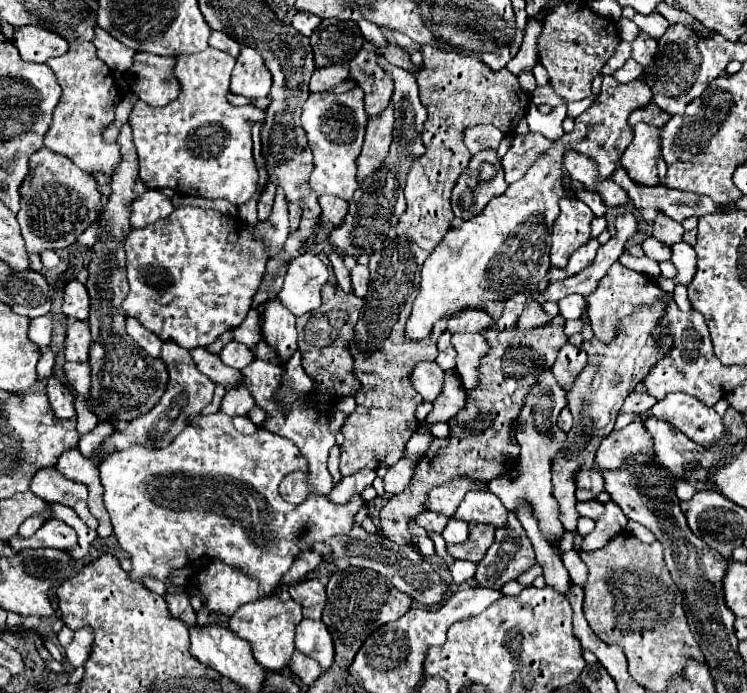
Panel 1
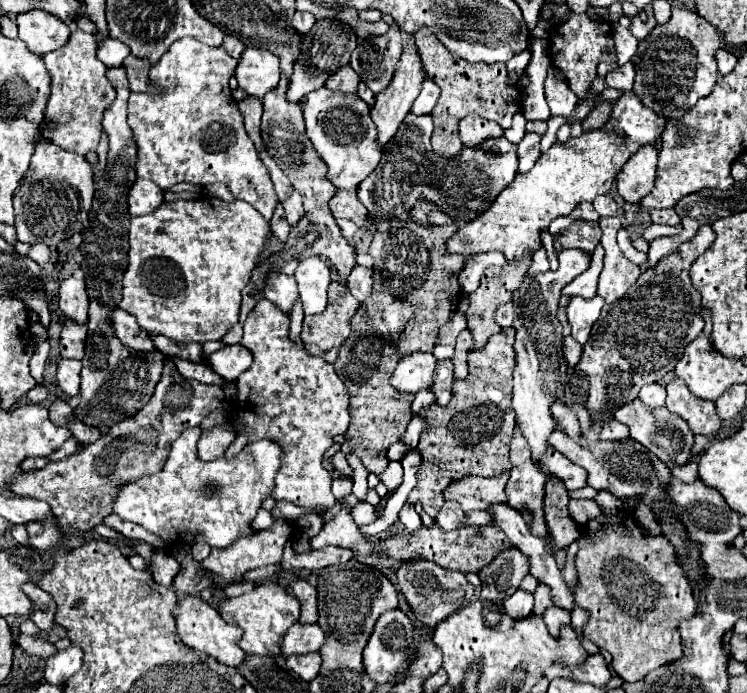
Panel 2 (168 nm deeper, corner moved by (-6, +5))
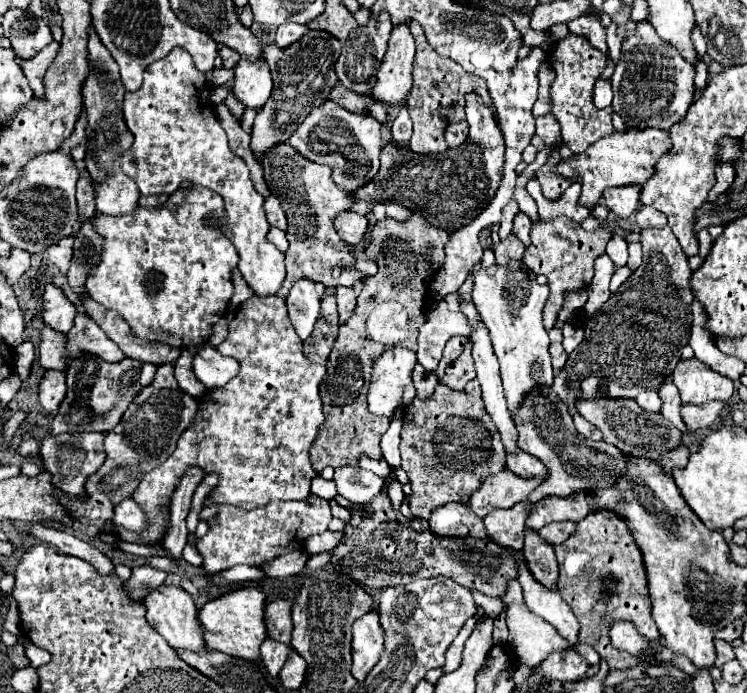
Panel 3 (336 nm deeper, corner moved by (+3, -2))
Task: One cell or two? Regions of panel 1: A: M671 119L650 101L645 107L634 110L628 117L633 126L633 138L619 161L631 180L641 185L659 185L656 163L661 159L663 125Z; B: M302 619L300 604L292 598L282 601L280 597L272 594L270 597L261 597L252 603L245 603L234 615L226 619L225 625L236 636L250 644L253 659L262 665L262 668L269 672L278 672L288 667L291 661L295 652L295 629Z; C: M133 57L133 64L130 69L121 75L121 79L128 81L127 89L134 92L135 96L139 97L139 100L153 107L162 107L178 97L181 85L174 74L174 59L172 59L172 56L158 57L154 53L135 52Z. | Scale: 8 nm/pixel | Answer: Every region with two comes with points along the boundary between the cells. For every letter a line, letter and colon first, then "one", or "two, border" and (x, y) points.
A: two, border (632, 125), (638, 121), (645, 121), (662, 126)
B: one
C: one

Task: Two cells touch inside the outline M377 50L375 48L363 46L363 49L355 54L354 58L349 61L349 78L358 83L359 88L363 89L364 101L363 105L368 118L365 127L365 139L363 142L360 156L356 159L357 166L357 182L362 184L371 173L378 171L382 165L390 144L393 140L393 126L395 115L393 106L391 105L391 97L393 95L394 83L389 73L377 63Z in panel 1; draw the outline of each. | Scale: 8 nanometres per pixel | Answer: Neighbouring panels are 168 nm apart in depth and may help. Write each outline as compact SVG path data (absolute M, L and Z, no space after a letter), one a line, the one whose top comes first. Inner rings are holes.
M363 46L349 61L349 78L363 89L366 114L369 118L379 117L391 104L394 83L389 73L377 63L377 50Z
M389 104L379 117L368 118L365 127L365 139L360 156L356 159L357 182L362 184L371 173L382 165L393 140L395 115Z

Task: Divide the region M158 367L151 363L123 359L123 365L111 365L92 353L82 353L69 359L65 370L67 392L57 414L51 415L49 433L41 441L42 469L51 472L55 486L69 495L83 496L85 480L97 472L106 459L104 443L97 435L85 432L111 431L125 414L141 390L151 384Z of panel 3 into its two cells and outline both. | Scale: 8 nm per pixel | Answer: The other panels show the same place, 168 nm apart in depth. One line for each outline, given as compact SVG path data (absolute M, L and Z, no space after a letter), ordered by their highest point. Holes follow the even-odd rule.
M82 353L69 359L65 370L67 392L57 414L51 415L49 432L53 436L76 435L85 432L111 431L125 414L141 390L151 384L158 367L151 363L123 359L123 365L111 365L92 353Z
M51 432L40 444L40 456L42 459L42 469L51 472L52 480L55 486L69 495L83 496L86 494L84 490L85 480L92 473L97 472L106 459L105 451L103 451L104 443L99 441L97 435L60 435L53 436Z

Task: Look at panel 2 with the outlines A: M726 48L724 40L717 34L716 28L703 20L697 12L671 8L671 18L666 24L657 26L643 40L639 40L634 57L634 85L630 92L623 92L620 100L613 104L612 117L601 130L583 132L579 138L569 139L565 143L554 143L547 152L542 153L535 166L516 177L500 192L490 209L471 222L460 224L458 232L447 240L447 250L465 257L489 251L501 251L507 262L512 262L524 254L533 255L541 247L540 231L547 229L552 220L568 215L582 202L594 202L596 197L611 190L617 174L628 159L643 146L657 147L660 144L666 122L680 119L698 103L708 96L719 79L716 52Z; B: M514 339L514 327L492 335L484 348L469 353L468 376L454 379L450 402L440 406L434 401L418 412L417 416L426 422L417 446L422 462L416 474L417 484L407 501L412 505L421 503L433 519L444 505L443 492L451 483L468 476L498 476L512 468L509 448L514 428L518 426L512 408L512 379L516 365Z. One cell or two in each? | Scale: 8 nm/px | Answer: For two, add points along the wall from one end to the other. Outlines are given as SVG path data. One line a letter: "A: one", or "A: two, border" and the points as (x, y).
A: two, border (630, 91), (659, 116), (663, 116), (667, 120)
B: one

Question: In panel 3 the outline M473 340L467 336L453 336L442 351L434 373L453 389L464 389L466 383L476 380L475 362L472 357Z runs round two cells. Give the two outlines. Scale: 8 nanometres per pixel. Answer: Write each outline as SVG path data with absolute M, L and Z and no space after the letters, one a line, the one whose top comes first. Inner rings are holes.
M453 336L447 341L442 351L442 357L439 360L437 370L434 373L438 375L438 378L442 378L445 375L445 370L450 364L459 358L459 355L463 352L463 348L466 345L467 336Z
M467 337L463 352L445 370L444 377L440 378L443 382L453 389L464 389L466 383L476 380L475 362L472 357L473 340Z

